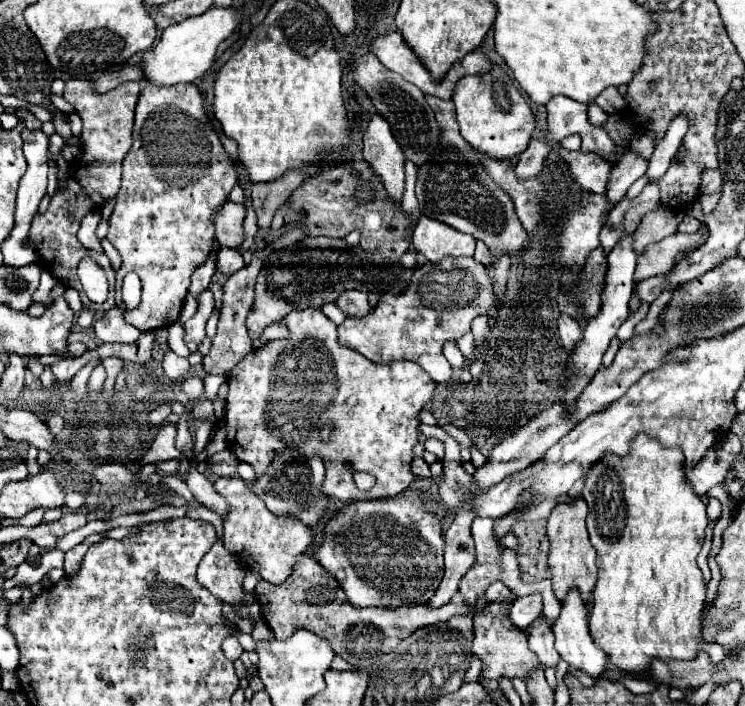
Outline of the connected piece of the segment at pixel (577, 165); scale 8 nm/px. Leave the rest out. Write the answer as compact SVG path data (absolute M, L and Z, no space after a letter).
M562 149L560 151L562 159L570 163L570 169L576 177L576 181L592 193L606 193L606 185L612 173L612 163L594 155L594 153L582 153L582 151L568 151Z

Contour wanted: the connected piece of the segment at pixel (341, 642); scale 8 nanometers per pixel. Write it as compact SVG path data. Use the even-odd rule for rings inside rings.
M310 555L298 557L290 577L282 585L270 585L268 581L260 581L256 585L254 595L262 607L262 619L272 629L274 637L286 639L298 627L310 629L316 635L328 639L332 643L332 649L340 657L344 657L350 665L362 671L370 671L380 655L394 651L398 641L408 637L414 629L446 621L452 615L468 613L470 609L462 601L460 593L456 593L440 609L428 609L426 605L412 605L412 607L398 607L398 609L378 609L378 607L354 609L348 603L338 581Z

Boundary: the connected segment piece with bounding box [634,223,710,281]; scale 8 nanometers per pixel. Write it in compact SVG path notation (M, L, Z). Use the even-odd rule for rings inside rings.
M702 223L696 233L674 233L658 243L652 243L644 249L644 253L638 257L634 281L642 281L660 273L666 273L672 269L678 253L688 253L690 247L702 243L708 239L708 225Z

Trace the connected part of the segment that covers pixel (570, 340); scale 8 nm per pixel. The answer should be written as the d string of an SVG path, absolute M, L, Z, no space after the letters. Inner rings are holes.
M560 315L560 319L558 319L558 333L560 333L564 349L568 353L574 353L578 341L582 341L582 327L578 325L578 321L574 321L568 315Z

